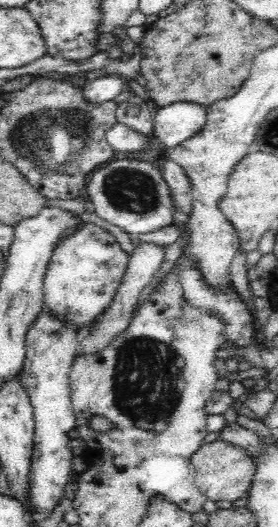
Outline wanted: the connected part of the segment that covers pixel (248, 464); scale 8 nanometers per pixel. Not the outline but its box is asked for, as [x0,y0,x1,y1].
[191,439,256,502]

